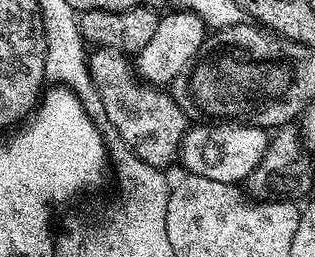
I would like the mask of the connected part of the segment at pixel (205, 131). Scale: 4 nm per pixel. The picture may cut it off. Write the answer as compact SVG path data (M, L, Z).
M212 123L207 127L194 126L184 135L181 163L190 175L207 177L222 184L240 184L261 164L270 143L266 128L240 123Z

